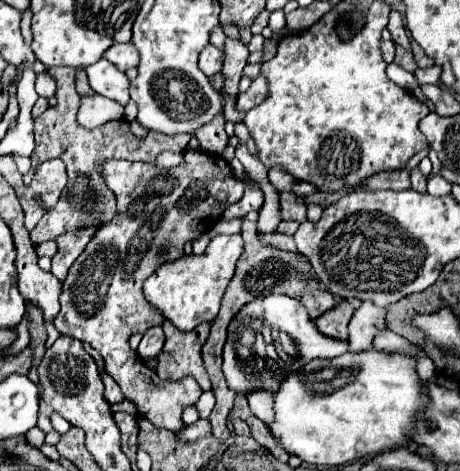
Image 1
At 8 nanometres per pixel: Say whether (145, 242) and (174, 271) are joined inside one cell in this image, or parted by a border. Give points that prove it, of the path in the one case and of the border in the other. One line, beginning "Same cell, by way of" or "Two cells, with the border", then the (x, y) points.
Two cells, with the border (151, 303), (144, 297), (143, 284), (145, 280), (151, 274), (154, 274), (159, 266), (167, 262), (178, 261), (184, 255)

